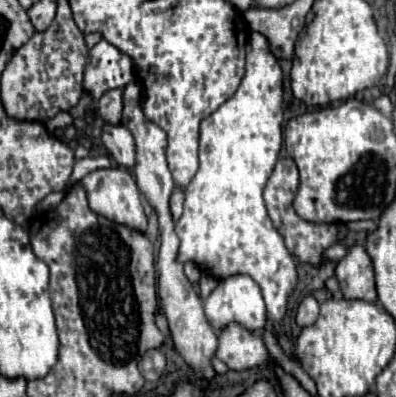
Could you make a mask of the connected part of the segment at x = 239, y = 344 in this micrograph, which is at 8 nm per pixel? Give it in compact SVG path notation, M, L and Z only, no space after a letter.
M231 322L219 332L219 346L215 356L231 370L247 370L263 362L271 362L261 334L247 330L237 322Z

